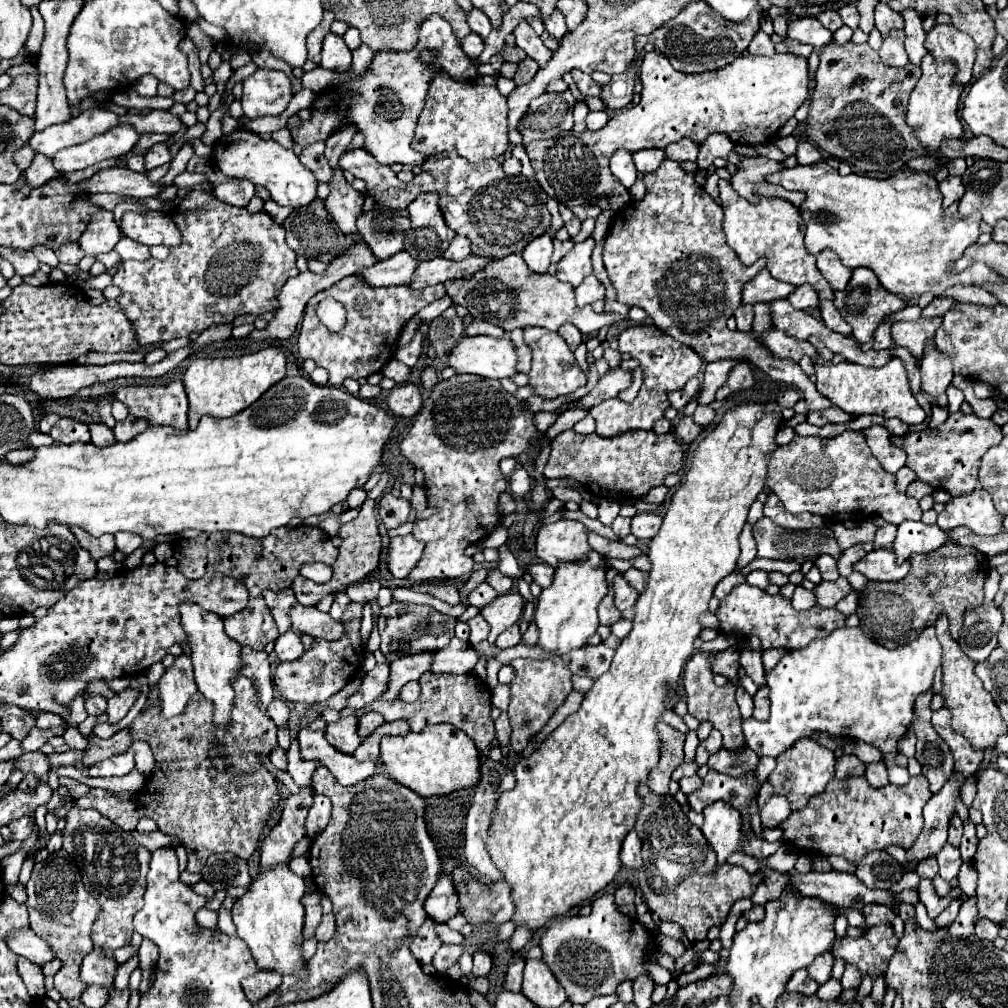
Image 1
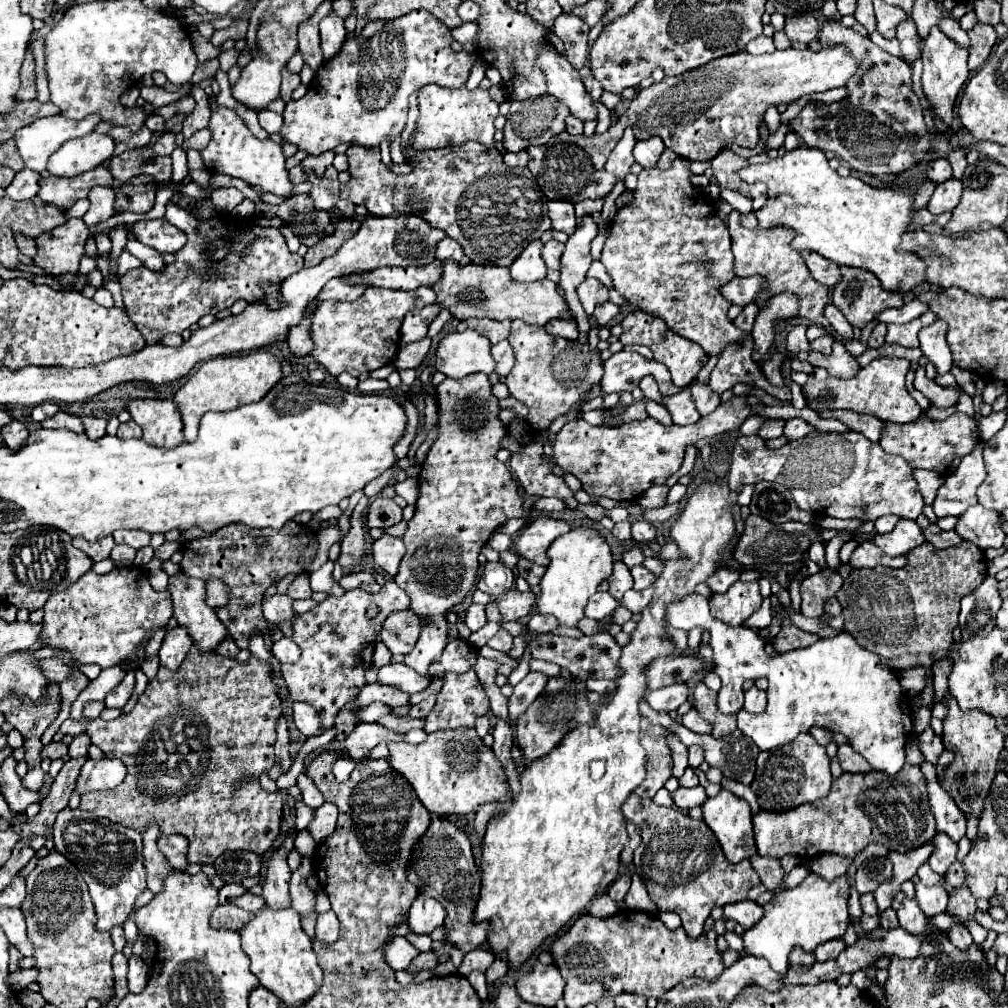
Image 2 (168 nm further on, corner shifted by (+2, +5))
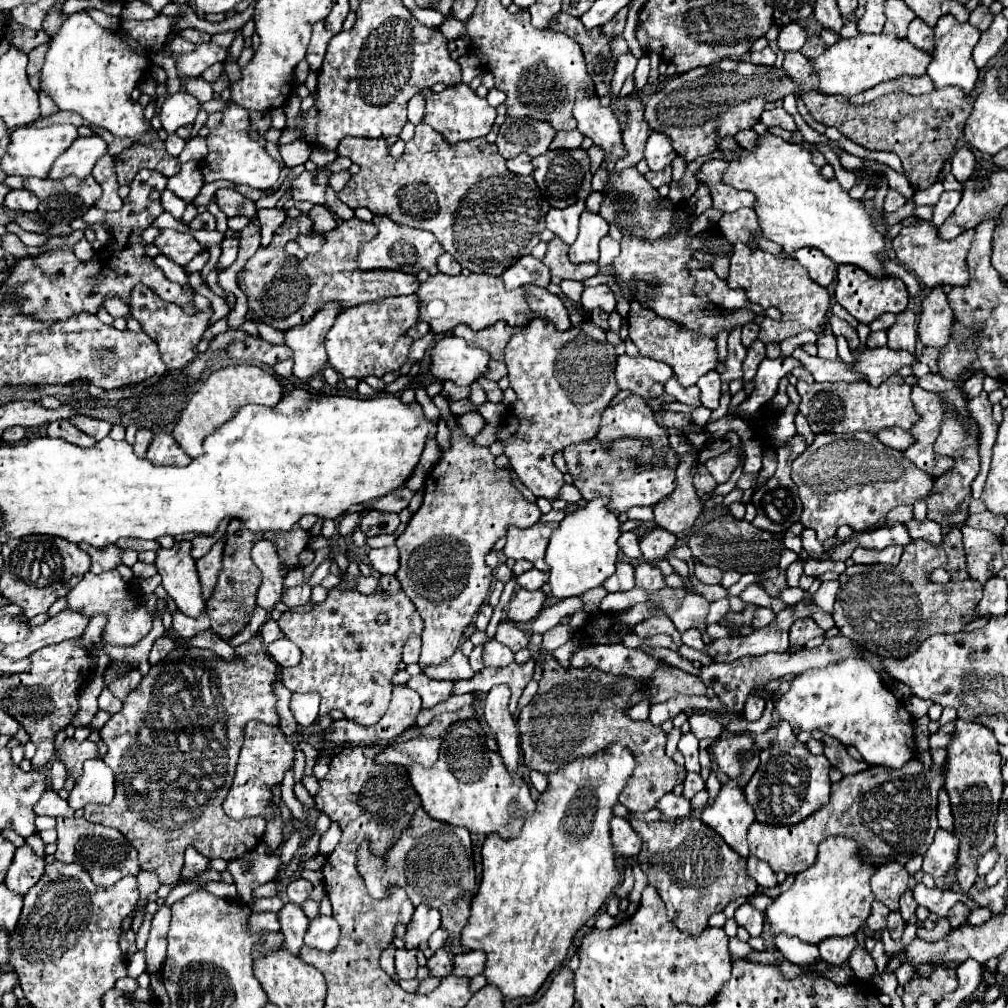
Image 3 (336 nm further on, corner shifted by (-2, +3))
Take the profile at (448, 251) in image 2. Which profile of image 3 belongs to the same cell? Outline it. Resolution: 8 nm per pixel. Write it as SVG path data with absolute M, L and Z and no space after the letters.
M443 253L439 257L439 271L445 273L445 275L459 275L461 265L457 261L453 261L453 257L449 257L449 253Z

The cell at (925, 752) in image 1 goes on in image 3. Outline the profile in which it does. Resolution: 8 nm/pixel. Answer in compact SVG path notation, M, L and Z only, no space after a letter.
M947 723L945 727L939 727L939 731L931 735L931 741L929 741L931 749L937 749L937 747L947 749L949 743L953 741L953 733L955 733L955 723Z

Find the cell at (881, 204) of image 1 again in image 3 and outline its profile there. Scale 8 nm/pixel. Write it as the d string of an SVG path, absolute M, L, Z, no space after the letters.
M765 133L763 137L757 139L757 147L753 151L747 151L743 147L739 149L739 159L729 163L721 181L733 189L745 189L755 195L757 203L753 209L757 213L757 221L763 237L773 243L779 243L789 257L801 247L815 247L815 249L821 249L837 265L851 263L865 269L873 277L885 277L885 269L877 259L877 253L885 253L885 239L873 227L873 221L869 217L869 211L865 209L865 203L853 201L849 193L839 187L837 181L825 181L819 173L819 167L811 163L811 153L805 147L787 143L781 137Z

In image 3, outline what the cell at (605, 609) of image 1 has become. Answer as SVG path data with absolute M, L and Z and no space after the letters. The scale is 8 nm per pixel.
M654 616L645 619L635 625L633 631L641 638L650 638L657 634L667 634L678 647L683 644L680 632L666 616Z

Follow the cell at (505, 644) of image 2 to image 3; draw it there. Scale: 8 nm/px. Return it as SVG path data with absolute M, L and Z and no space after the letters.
M489 641L483 647L483 665L485 667L507 667L509 663L513 663L513 651L509 651L509 647L505 647L499 641Z

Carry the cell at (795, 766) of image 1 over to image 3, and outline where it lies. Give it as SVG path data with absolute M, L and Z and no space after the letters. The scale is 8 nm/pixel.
M777 739L767 749L761 749L761 763L755 775L751 777L751 781L747 783L747 787L743 789L749 805L755 811L755 819L765 825L785 825L787 827L787 825L797 825L803 819L807 819L811 813L819 811L823 805L827 805L829 793L831 793L829 769L831 769L829 761L825 761L823 755L811 755L803 743L795 743L793 747L779 751L779 739Z

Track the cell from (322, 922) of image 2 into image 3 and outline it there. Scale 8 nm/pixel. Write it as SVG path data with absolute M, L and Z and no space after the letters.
M317 915L315 919L309 921L307 933L305 933L305 945L327 951L327 949L335 949L337 941L339 941L339 925L335 917Z

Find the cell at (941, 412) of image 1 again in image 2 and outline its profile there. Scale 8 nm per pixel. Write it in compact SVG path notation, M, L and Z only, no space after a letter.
M923 367L917 369L915 387L917 387L917 391L921 391L921 393L931 401L931 405L937 407L937 409L947 409L947 407L953 407L953 405L957 403L957 391L945 389L945 387L941 387L941 385L937 385L935 381L927 379Z

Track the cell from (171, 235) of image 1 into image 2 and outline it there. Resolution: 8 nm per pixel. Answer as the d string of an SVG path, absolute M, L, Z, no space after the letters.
M151 219L151 221L137 221L131 227L131 233L137 241L161 251L161 253L175 253L185 245L185 233L173 227L167 219Z

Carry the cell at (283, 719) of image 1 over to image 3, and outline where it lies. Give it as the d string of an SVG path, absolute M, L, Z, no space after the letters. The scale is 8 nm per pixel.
M297 877L297 879L293 879L293 881L287 885L287 897L289 897L291 903L301 905L301 903L311 895L311 889L313 889L313 885L311 885L309 881Z

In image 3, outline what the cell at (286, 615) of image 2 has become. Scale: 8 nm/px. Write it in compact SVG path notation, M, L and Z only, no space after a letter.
M257 541L257 545L253 545L251 559L263 575L263 581L257 591L257 605L267 611L273 611L275 603L281 601L283 579L285 579L287 571L283 567L283 563L279 561L275 545L271 541Z

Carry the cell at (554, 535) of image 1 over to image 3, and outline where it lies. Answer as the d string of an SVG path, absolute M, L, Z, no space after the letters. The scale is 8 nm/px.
M535 523L533 527L519 529L509 527L507 529L507 545L503 549L505 557L511 559L527 559L531 561L539 571L549 571L549 565L545 563L545 549L549 543L549 537L557 523Z

